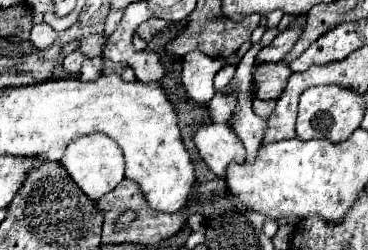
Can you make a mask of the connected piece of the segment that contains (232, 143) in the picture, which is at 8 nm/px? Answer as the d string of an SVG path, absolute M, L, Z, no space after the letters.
M228 124L202 126L196 132L194 142L210 170L220 178L226 176L230 162L244 162L242 140L232 132Z

